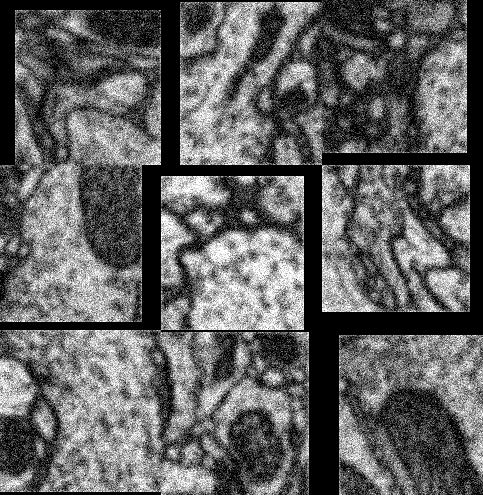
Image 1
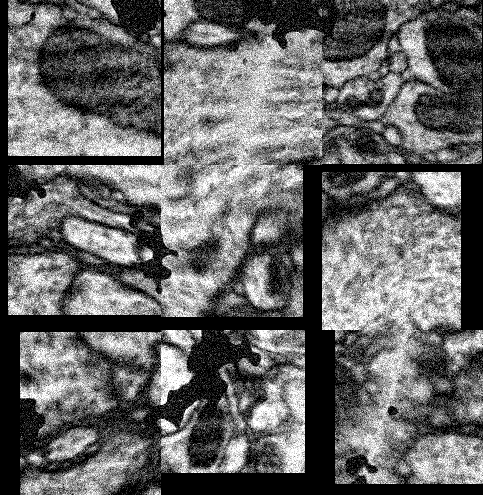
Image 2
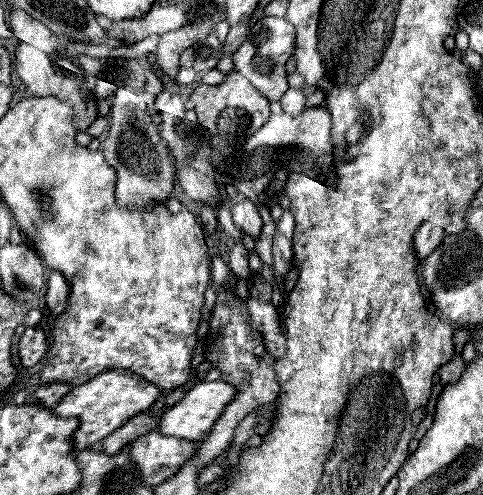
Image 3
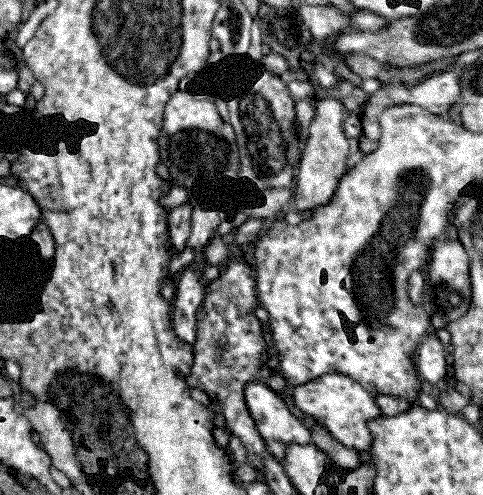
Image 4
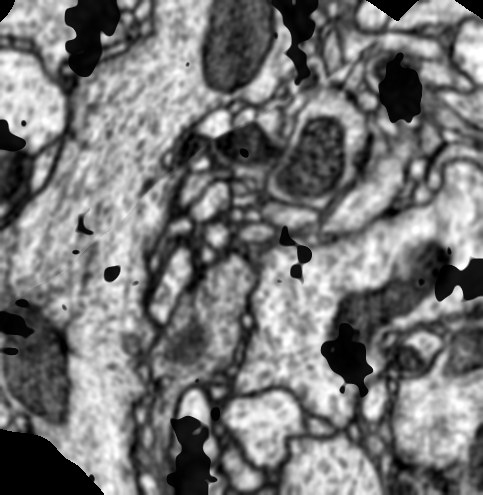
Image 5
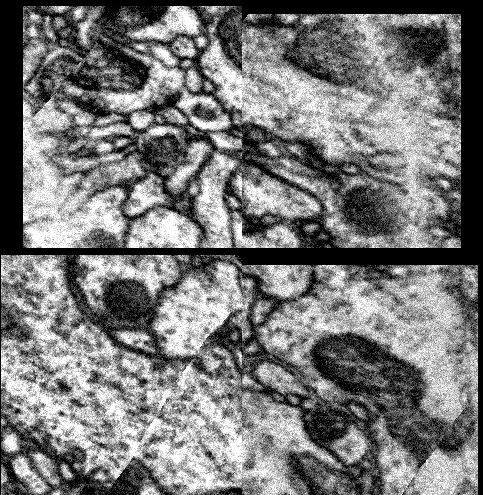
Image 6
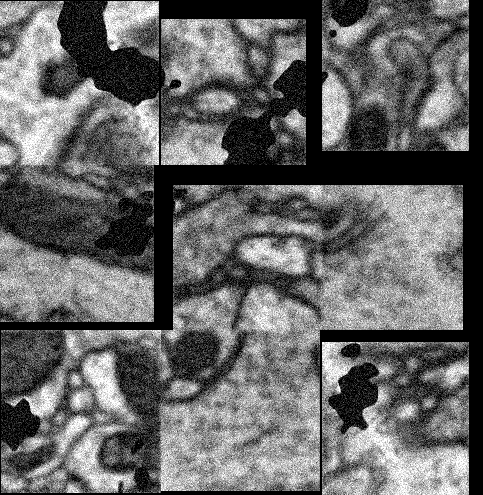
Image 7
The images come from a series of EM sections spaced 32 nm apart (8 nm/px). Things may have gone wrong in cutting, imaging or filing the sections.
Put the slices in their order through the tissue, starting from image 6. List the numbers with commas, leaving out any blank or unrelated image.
6, 5, 4, 7, 1, 2, 3

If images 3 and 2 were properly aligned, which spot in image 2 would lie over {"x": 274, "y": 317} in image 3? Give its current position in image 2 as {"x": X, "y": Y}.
{"x": 457, "y": 339}

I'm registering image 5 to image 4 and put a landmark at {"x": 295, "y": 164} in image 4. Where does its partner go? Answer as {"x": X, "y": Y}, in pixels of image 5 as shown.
{"x": 340, "y": 189}

